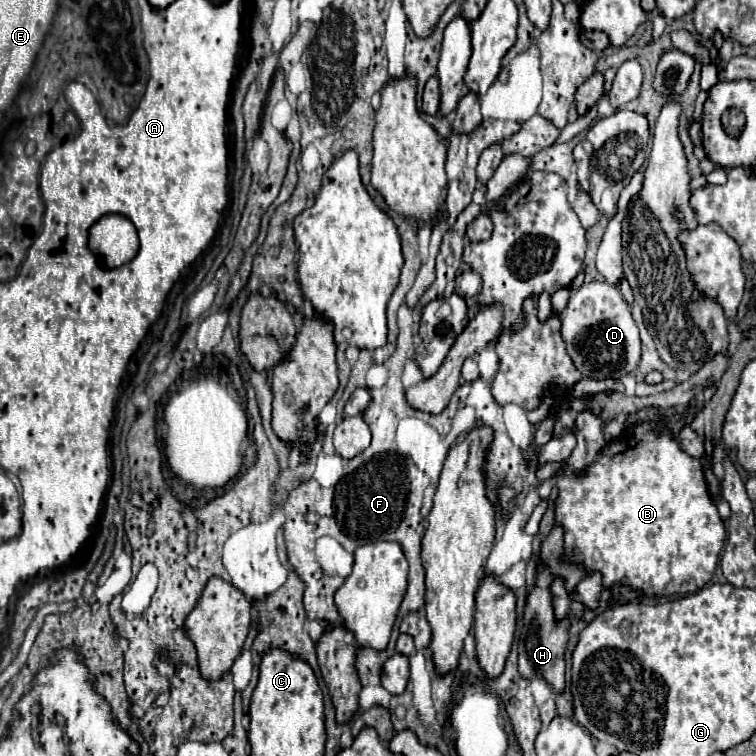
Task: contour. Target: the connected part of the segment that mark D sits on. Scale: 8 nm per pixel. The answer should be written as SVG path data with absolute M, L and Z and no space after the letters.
M606 281L584 283L572 293L566 309L562 311L562 337L574 365L590 379L620 379L640 361L640 335L636 321L632 319L622 293Z

